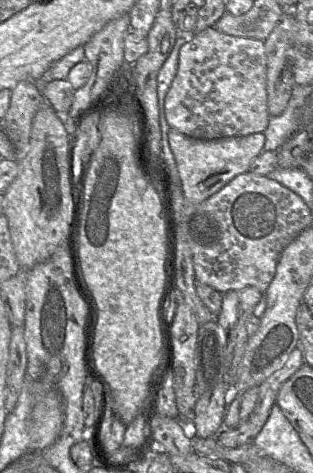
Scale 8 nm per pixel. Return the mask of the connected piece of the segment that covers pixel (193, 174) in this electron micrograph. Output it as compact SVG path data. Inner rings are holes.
M170 127L168 140L184 196L192 203L200 203L220 191L237 175L249 171L253 159L264 149L265 135L261 132L246 136L201 140L186 136Z

